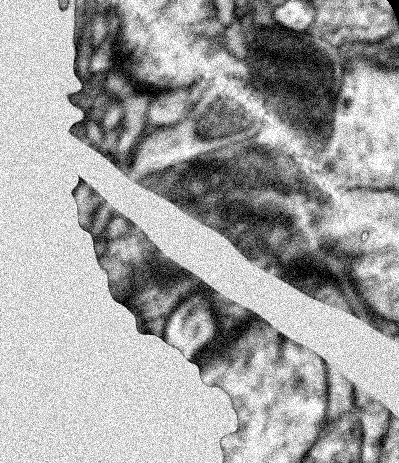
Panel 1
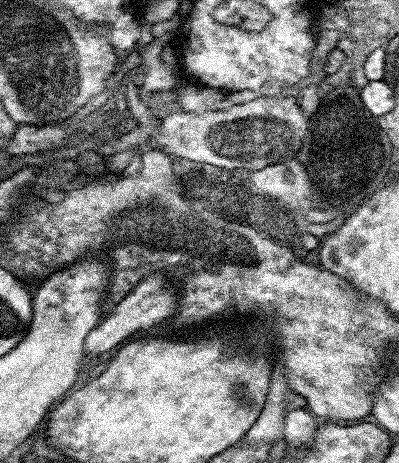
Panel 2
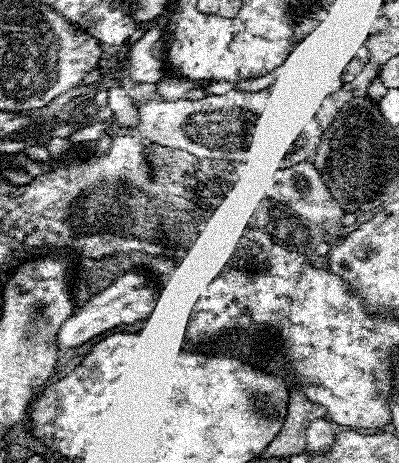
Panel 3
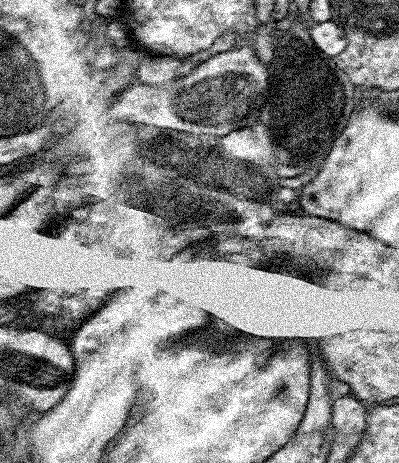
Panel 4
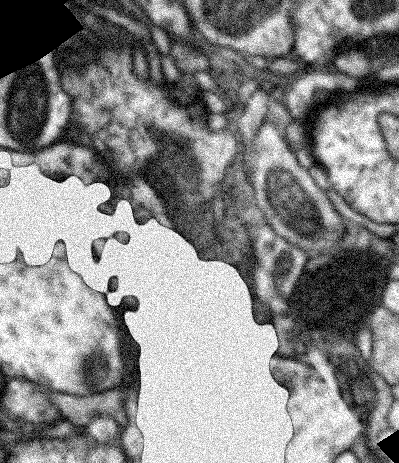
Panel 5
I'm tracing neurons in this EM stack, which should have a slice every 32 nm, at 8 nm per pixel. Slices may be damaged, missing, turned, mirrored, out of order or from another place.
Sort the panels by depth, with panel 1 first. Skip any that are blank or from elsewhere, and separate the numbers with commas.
1, 4, 2, 3, 5

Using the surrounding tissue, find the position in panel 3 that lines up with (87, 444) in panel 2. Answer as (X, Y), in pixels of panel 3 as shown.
(68, 435)

